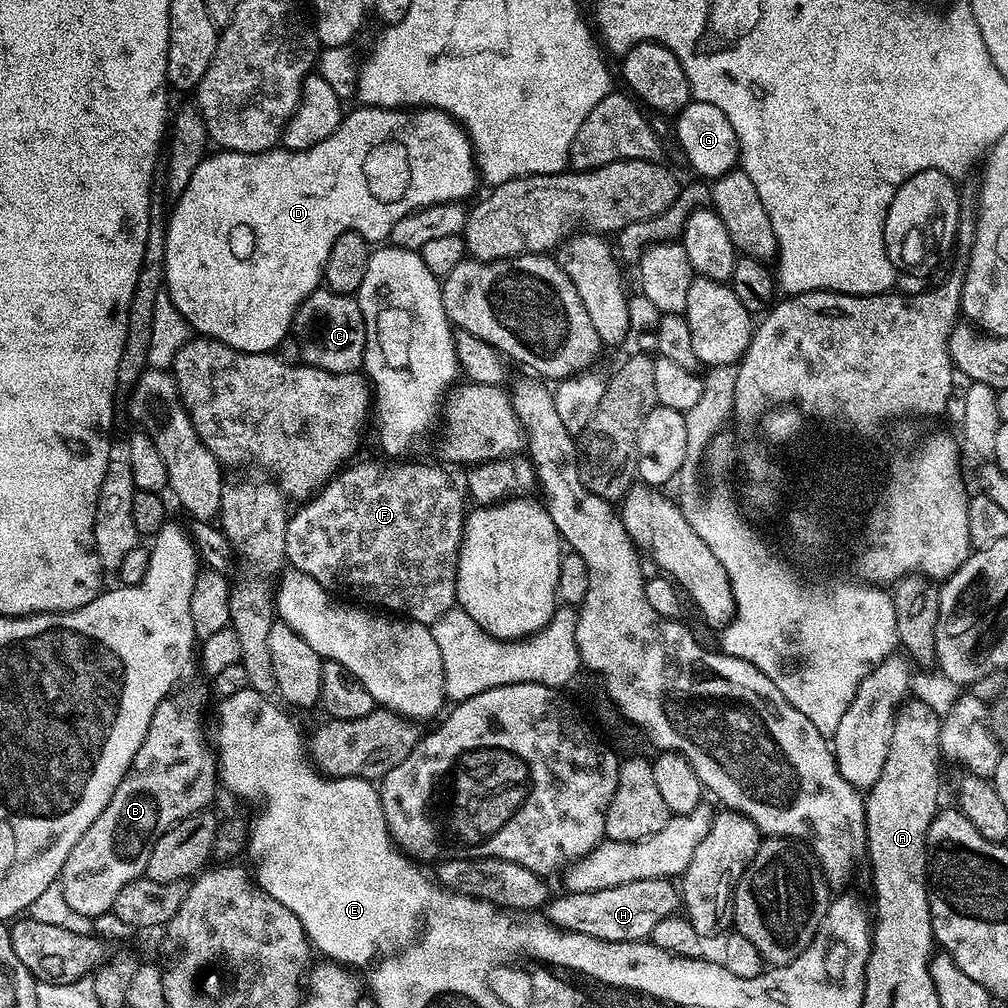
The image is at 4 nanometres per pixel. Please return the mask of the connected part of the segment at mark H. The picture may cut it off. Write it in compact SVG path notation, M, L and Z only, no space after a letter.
M671 879L626 882L622 886L610 886L610 890L593 892L569 892L564 896L553 895L546 905L548 921L567 932L586 934L606 942L648 940L662 918L677 915L682 897Z

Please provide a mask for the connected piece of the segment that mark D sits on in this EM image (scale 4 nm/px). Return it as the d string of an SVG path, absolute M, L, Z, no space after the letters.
M356 106L352 113L345 115L340 121L338 130L330 134L322 142L310 146L301 152L289 152L283 146L269 148L266 152L230 152L216 150L205 155L202 162L190 174L190 182L186 182L186 190L175 197L173 208L166 220L166 262L164 263L164 288L168 297L178 306L182 318L186 318L189 329L193 333L209 340L220 340L239 352L272 352L279 349L285 336L289 335L292 320L302 302L311 292L321 287L324 279L326 258L330 258L330 246L338 242L338 238L347 232L361 232L368 241L384 242L392 235L394 222L406 218L410 213L431 204L450 204L464 202L464 199L478 185L478 169L476 154L472 151L472 143L464 127L450 114L440 108L369 108Z

